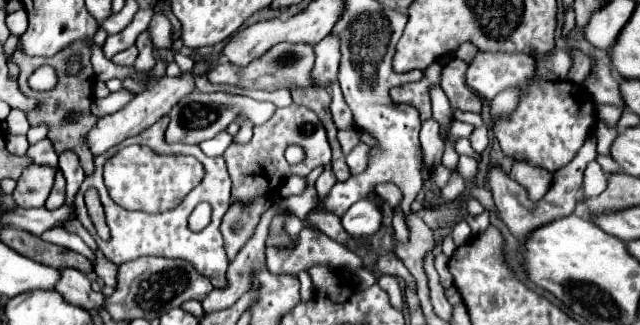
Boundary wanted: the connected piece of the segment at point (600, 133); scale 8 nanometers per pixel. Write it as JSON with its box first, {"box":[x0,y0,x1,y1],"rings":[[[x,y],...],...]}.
{"box":[594,119,618,153],"rings":[[[602,119],[596,121],[596,127],[594,127],[594,135],[598,137],[598,153],[610,153],[610,145],[614,141],[614,137],[618,135],[616,127],[608,127]]]}

